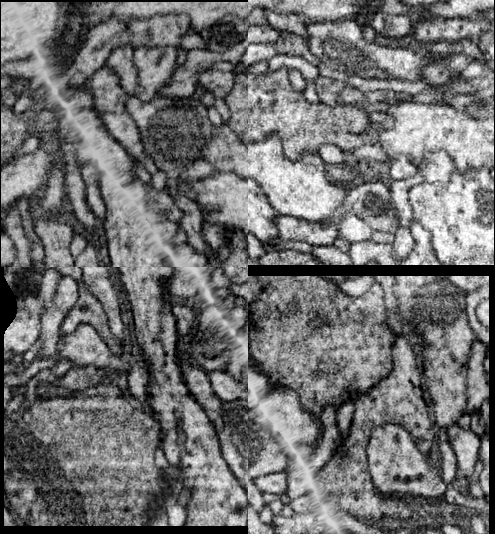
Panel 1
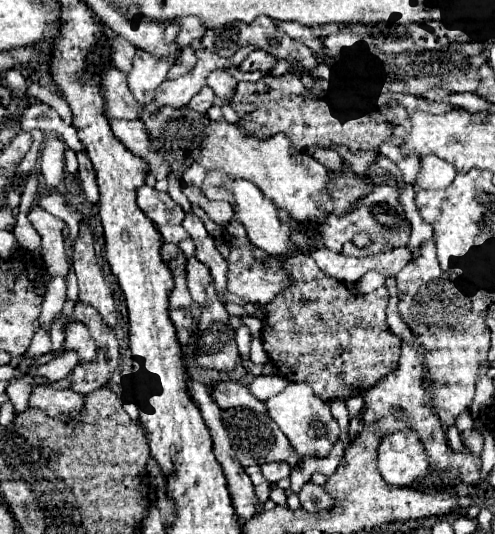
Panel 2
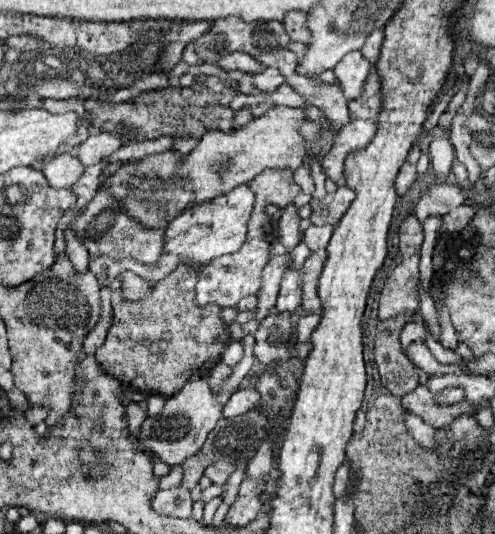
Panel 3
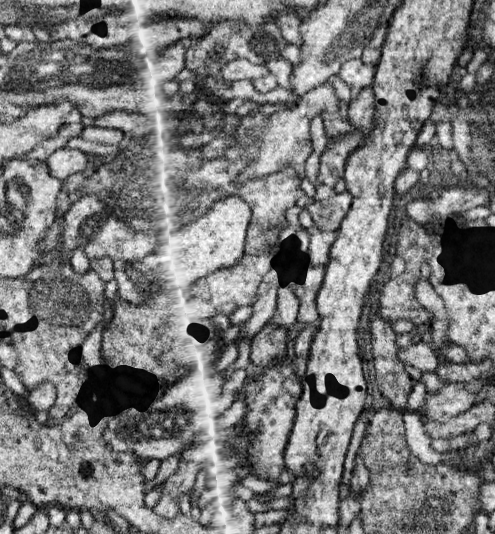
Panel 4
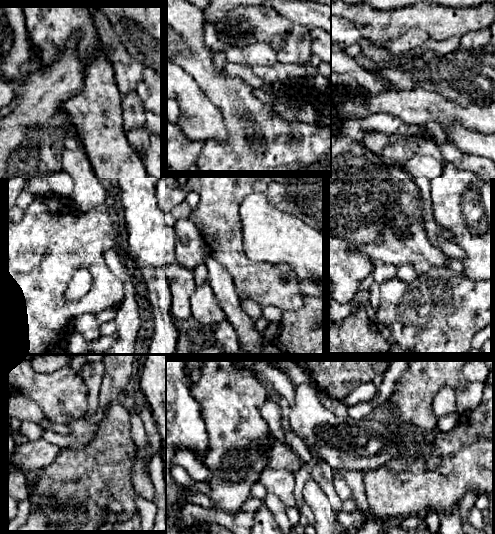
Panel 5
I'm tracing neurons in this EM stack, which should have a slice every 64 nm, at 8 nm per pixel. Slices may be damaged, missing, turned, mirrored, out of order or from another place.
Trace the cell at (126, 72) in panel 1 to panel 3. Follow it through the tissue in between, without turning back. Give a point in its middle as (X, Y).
(372, 45)

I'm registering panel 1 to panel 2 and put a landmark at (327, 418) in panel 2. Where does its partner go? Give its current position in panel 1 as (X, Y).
(318, 421)

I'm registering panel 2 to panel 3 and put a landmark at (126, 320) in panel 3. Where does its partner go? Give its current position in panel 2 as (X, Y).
(368, 320)

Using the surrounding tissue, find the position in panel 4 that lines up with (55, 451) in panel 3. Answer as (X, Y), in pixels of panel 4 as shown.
(54, 444)

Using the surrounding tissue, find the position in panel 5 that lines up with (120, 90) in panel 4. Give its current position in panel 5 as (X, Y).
(375, 97)

